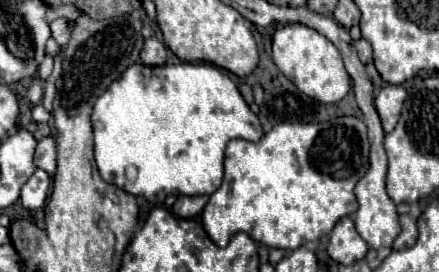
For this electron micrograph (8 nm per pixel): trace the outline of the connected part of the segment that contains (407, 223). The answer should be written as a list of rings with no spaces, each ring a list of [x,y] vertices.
[[[403,214],[399,218],[401,222],[401,234],[397,236],[397,240],[393,242],[393,250],[403,250],[407,246],[413,246],[417,242],[417,220],[411,218],[409,214]]]

